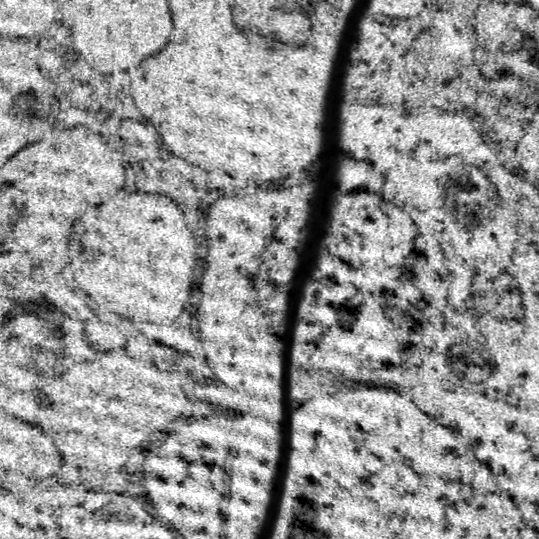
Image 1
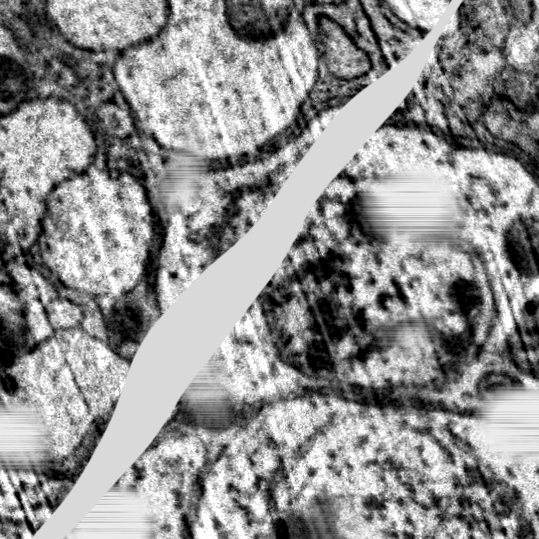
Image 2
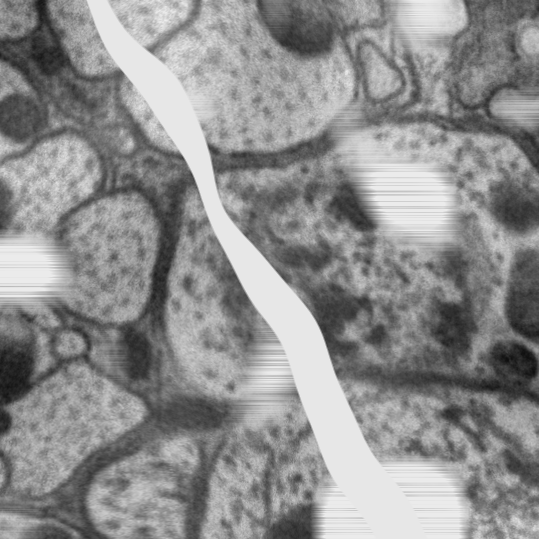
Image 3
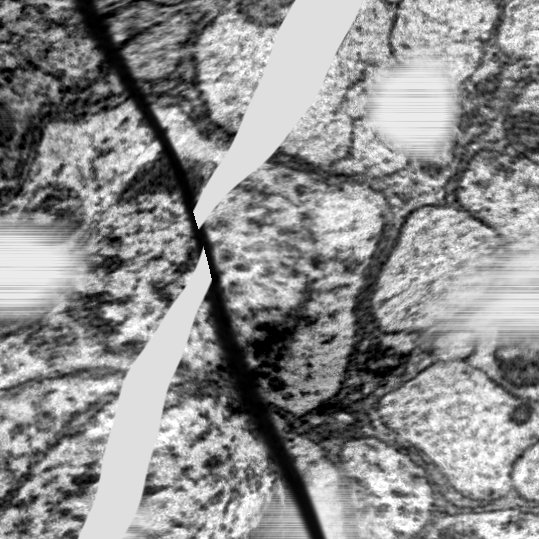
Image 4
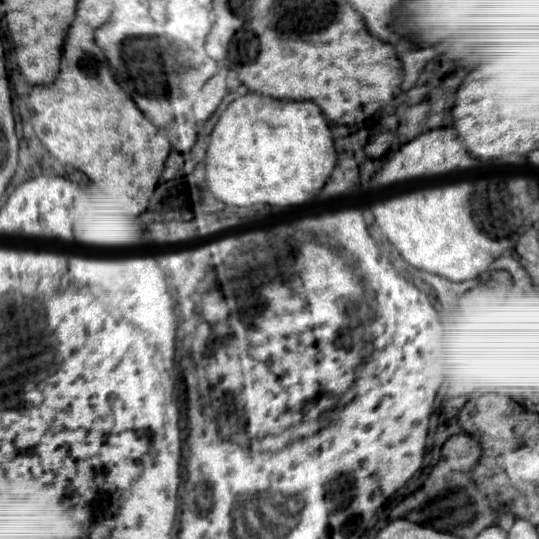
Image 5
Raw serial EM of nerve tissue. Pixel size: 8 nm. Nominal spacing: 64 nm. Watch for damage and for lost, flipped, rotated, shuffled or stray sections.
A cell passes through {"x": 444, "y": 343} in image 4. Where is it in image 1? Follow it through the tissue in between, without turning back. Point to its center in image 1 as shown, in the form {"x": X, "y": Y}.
{"x": 101, "y": 337}

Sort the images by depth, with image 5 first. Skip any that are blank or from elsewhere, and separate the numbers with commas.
5, 3, 2, 1, 4

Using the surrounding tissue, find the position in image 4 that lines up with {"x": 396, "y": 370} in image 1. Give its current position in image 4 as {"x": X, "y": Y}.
{"x": 129, "y": 353}

